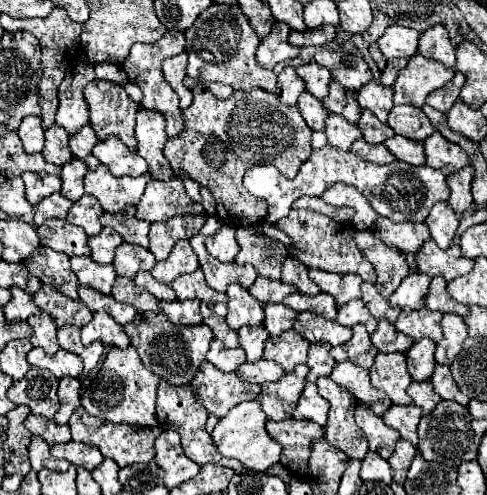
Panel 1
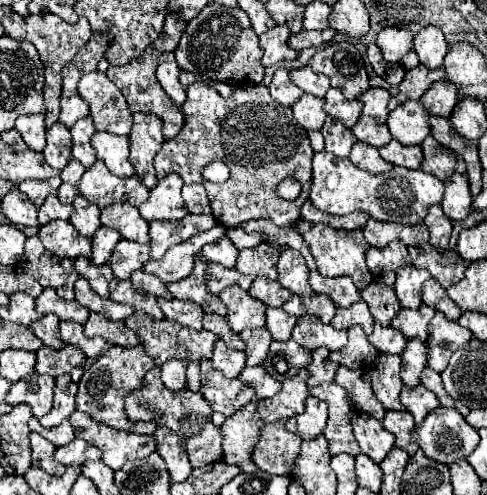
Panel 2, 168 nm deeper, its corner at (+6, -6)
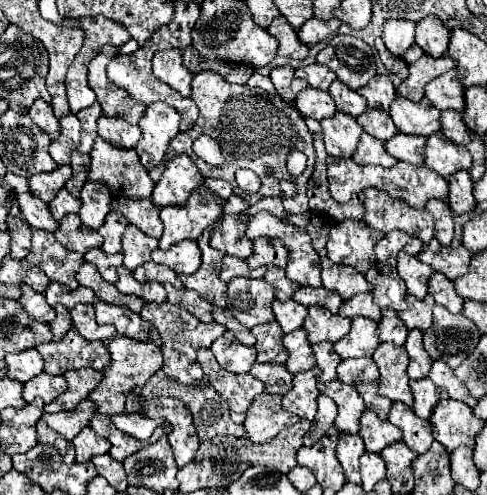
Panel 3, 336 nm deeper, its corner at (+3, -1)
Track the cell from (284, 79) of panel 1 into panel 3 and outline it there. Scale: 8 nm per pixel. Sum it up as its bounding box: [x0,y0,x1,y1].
[269,65,307,101]

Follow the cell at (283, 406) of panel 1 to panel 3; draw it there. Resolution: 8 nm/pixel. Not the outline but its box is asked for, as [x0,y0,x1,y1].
[283,367,319,421]

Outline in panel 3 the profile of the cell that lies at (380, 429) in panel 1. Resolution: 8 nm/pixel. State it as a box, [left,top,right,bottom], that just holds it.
[359,409,401,453]

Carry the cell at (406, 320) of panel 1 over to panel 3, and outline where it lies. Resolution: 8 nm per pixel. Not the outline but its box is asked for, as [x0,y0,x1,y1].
[399,295,435,331]

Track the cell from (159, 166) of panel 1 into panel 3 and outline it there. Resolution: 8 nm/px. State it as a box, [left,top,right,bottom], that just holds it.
[135,103,179,171]

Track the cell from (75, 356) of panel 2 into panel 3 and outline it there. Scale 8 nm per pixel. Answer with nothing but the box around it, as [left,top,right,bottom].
[37,327,111,375]

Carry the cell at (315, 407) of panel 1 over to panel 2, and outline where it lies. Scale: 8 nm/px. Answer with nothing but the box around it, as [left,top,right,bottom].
[286,396,328,440]

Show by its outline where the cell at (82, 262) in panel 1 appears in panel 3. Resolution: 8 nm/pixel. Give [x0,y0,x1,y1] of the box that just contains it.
[85,249,123,283]

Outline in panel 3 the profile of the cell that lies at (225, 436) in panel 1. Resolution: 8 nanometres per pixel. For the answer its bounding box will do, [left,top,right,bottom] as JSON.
[243,393,299,443]

